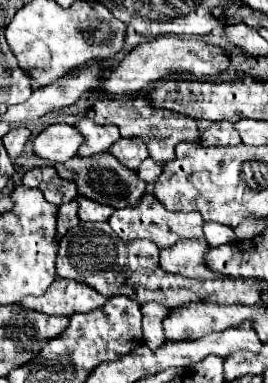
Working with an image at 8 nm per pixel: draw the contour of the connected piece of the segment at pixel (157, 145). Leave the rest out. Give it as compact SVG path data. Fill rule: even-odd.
M100 99L92 105L92 109L94 109L94 121L96 123L114 123L120 129L122 137L142 137L146 147L148 147L150 157L162 165L166 165L170 159L174 159L174 147L180 141L200 143L194 119L190 119L186 115L174 115L168 111L158 111L154 107L148 107L148 105L144 105L140 109L132 109L130 103L116 101L116 99Z

